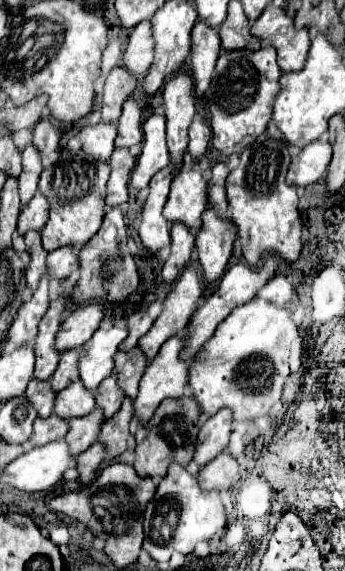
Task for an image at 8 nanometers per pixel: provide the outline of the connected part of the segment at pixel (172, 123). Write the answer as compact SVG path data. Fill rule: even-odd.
M187 73L173 75L163 89L163 105L167 115L167 147L171 155L171 167L177 171L187 151L187 131L197 113L193 83Z

